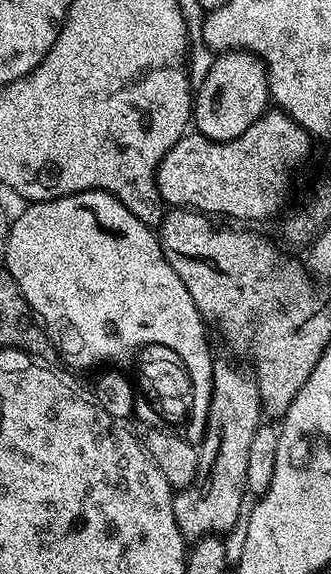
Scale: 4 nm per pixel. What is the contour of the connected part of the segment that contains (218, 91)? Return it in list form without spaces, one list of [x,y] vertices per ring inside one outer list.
[[[242,50],[220,52],[214,59],[193,96],[193,128],[210,140],[232,140],[268,111],[267,68],[258,56]]]

